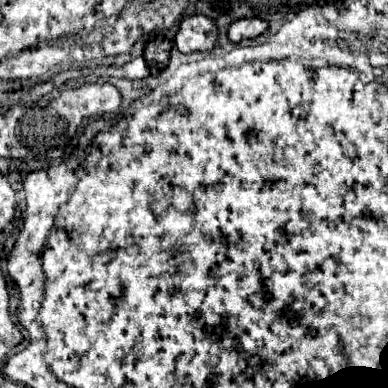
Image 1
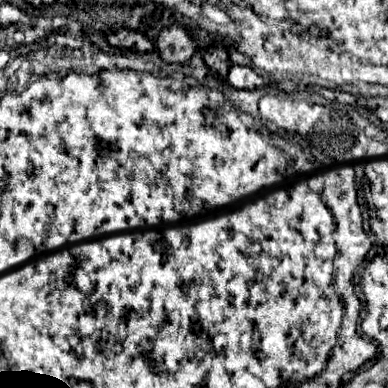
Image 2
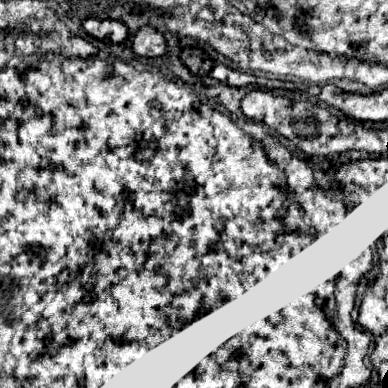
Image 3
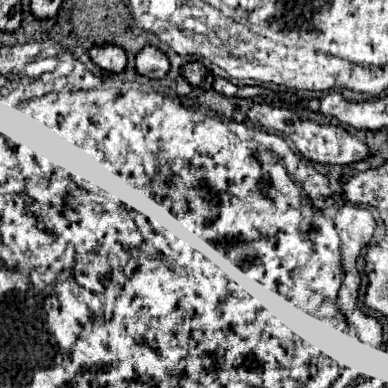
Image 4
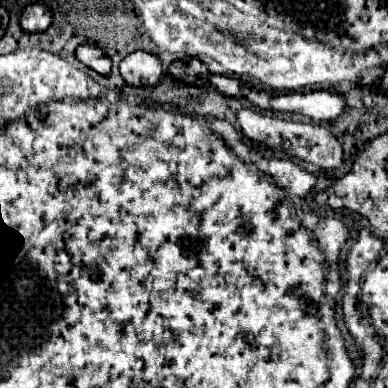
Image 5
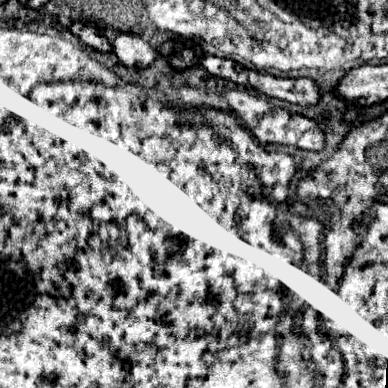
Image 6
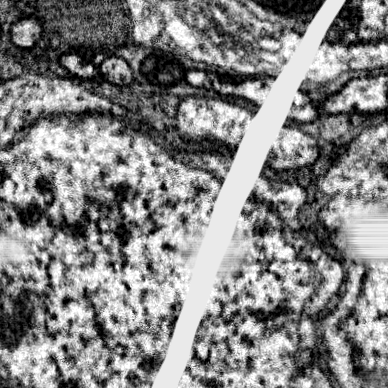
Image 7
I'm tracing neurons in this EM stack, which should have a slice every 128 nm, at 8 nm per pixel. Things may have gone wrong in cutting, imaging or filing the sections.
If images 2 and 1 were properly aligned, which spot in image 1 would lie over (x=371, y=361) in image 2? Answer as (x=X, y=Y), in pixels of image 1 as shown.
(x=14, y=378)

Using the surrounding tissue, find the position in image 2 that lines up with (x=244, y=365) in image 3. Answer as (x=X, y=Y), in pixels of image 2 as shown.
(x=247, y=342)

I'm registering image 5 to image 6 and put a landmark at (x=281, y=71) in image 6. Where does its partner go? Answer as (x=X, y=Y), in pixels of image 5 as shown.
(x=284, y=84)

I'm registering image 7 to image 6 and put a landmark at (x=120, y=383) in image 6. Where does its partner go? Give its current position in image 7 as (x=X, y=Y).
(x=146, y=374)

